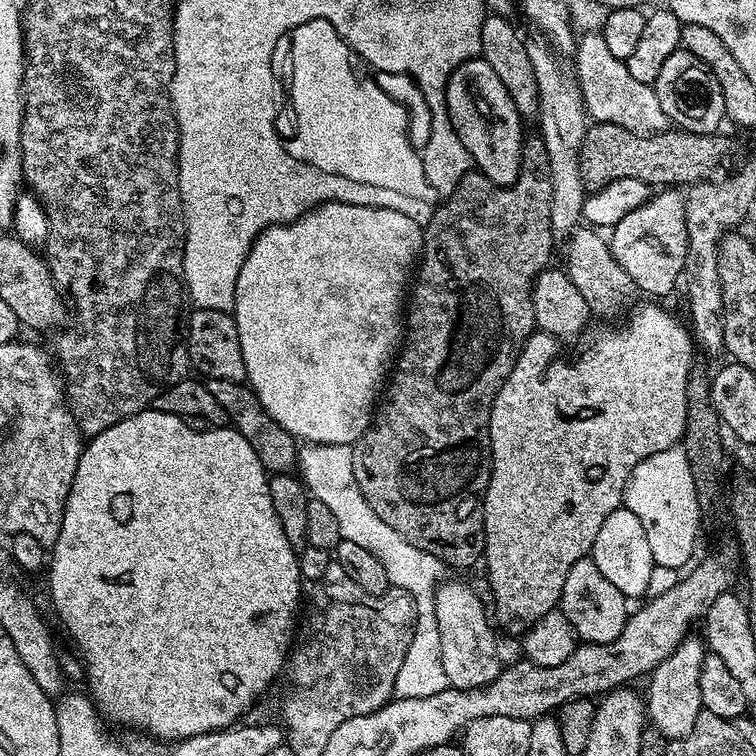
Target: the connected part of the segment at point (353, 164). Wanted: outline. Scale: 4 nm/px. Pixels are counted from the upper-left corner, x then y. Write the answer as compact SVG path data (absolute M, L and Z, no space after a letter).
M306 22L294 30L290 36L290 50L284 50L284 78L289 89L296 90L303 82L304 76L312 84L320 84L324 80L324 100L316 96L312 101L299 100L295 94L288 95L284 100L284 116L280 120L288 120L288 136L292 138L292 150L312 160L318 168L326 170L330 176L350 180L352 183L364 184L364 187L380 188L385 191L396 192L396 196L404 196L404 200L416 200L416 204L424 204L431 217L449 196L443 188L432 181L424 164L424 150L410 150L406 144L406 120L400 110L394 110L394 98L390 92L378 92L378 86L372 80L354 80L348 70L346 52L342 40L337 40L332 28L324 22Z

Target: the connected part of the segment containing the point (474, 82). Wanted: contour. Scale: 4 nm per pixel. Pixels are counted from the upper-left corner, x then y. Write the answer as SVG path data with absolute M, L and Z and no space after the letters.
M481 58L462 62L450 74L448 84L444 87L444 101L452 129L461 142L469 146L488 144L474 152L474 164L479 172L490 178L490 182L505 186L520 179L520 152L508 144L523 142L524 128L520 125L522 117L515 108L510 92L490 63Z

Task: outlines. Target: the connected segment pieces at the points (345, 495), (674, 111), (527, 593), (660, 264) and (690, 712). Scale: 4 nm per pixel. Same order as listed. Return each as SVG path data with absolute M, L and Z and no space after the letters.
M305 443L298 452L298 472L308 492L334 514L341 537L370 550L370 554L374 554L374 558L382 562L382 570L386 570L389 585L409 595L414 602L416 629L410 650L406 650L406 658L402 658L402 670L398 670L396 675L395 695L402 700L430 698L430 694L446 690L450 685L446 670L442 670L442 646L436 617L436 589L445 579L445 564L434 558L434 554L426 554L426 550L418 550L418 546L406 542L406 538L402 538L402 534L398 534L394 526L386 526L386 522L382 522L382 518L374 514L370 502L362 498L362 490L358 490L349 445Z
M683 46L670 54L670 58L666 58L654 87L658 94L658 106L662 106L662 114L666 114L668 121L677 129L697 132L703 136L721 131L720 123L723 125L726 120L722 86L718 86L718 78L714 78L714 74Z
M648 302L652 304L644 304L641 308L636 308L632 312L632 317L629 318L628 324L624 324L621 328L608 328L577 360L567 360L566 357L560 356L561 341L557 340L548 332L539 330L533 331L532 335L524 341L524 345L520 348L520 355L516 357L516 365L510 370L510 374L506 378L506 382L498 390L496 401L492 407L490 414L490 422L488 423L488 433L490 434L490 446L492 447L492 477L488 483L488 489L484 495L484 554L482 557L483 567L488 567L488 588L492 591L492 600L496 603L496 612L494 608L494 616L500 619L500 624L508 632L517 632L523 634L528 631L532 625L537 624L546 614L557 611L560 603L560 595L562 594L562 586L566 586L566 574L570 574L570 566L574 566L574 562L585 559L591 553L594 546L594 538L598 538L598 530L602 526L602 522L606 522L606 518L610 518L610 514L614 514L614 510L621 507L625 503L625 492L627 490L628 476L640 462L646 458L650 458L652 454L657 454L662 450L670 450L671 447L679 445L684 439L684 427L686 426L686 410L688 403L686 402L686 386L688 378L694 371L692 365L692 350L694 351L693 333L683 328L680 325L680 320L676 316L671 316L664 308L659 308L659 303Z
M660 190L649 195L648 201L638 210L630 210L622 222L610 230L610 245L613 258L629 274L641 293L649 292L649 297L660 298L683 277L687 256L687 228L685 197L676 190Z
M686 638L647 677L648 696L646 695L646 716L654 727L667 737L669 741L681 740L690 730L694 730L694 722L698 722L698 714L702 711L702 694L698 690L700 667L706 655L706 644L703 639Z

